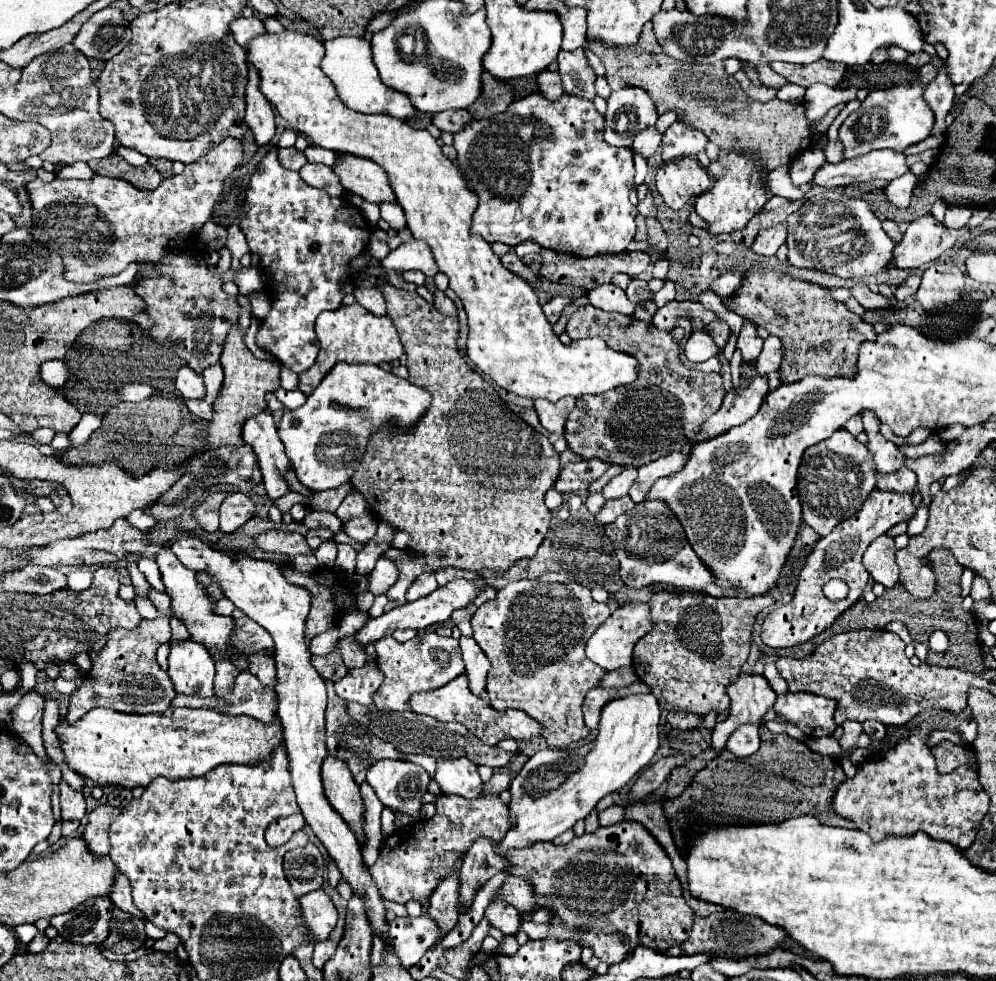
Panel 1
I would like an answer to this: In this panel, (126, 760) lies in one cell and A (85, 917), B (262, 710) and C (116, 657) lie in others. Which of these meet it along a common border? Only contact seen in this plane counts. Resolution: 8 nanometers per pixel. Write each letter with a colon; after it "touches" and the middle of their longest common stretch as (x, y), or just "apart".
A: apart
B: touches (226, 714)
C: touches (115, 710)

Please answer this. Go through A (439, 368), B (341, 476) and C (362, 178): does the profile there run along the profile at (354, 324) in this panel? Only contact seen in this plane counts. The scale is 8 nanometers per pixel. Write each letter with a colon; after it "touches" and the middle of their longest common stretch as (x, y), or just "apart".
A: touches (397, 332)
B: touches (335, 364)
C: apart

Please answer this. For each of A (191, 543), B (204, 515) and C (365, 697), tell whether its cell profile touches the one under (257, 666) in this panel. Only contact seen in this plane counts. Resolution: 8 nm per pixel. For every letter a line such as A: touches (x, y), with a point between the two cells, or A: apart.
A: touches (275, 671)
B: apart
C: apart

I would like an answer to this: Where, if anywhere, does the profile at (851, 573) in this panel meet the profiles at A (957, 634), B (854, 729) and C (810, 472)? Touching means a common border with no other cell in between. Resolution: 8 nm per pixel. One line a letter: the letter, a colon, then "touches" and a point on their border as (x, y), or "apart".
A: touches (819, 632)
B: apart
C: touches (850, 515)

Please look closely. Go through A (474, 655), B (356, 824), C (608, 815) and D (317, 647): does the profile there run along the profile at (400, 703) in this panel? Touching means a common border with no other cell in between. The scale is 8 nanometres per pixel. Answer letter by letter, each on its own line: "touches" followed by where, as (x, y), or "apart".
A: touches (461, 655)
B: apart
C: apart
D: apart

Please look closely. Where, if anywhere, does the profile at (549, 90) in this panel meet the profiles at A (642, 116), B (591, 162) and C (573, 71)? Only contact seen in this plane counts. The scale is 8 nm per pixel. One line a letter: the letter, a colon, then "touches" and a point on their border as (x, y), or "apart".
A: apart
B: touches (547, 98)
C: touches (561, 82)

